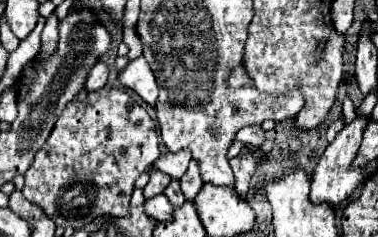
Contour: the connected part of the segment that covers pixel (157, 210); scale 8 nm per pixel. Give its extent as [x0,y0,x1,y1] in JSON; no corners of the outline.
[145,195,173,221]

